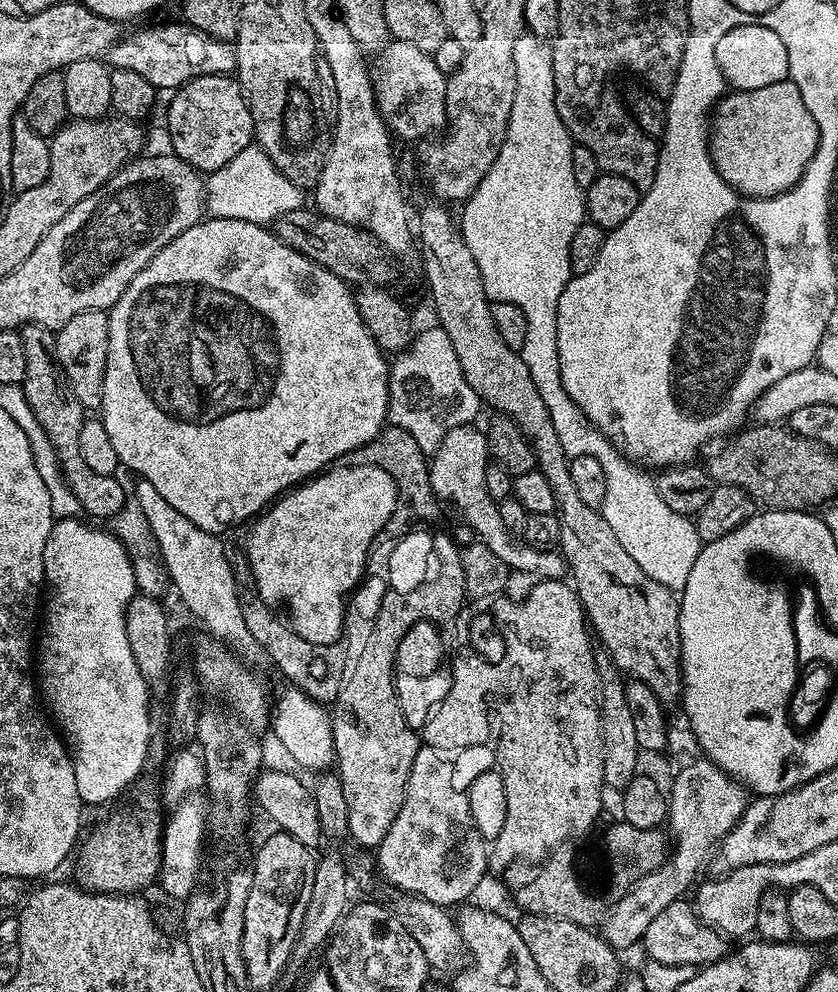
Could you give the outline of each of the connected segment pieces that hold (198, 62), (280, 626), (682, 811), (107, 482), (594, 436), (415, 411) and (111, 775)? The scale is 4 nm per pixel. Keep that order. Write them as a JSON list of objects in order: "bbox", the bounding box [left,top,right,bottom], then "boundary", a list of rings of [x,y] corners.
[{"bbox":[106,22,236,90],"boundary":[[[187,22],[156,24],[153,28],[140,28],[137,32],[121,35],[109,50],[106,60],[113,69],[134,70],[142,74],[157,90],[175,90],[193,80],[195,76],[226,76],[235,73],[236,50],[229,41],[219,40],[200,32]]]},{"bbox":[223,528,346,705],"boundary":[[[240,528],[231,529],[223,541],[223,553],[226,554],[231,573],[234,574],[242,618],[246,621],[246,630],[250,630],[256,640],[256,648],[264,648],[265,654],[276,663],[277,670],[288,679],[289,685],[302,689],[311,700],[316,700],[319,704],[331,705],[338,698],[346,679],[346,664],[344,668],[341,645],[314,645],[304,641],[285,621],[283,624],[273,613],[276,612],[275,607],[260,596],[256,580],[251,575],[248,565],[248,534]]]},{"bbox":[602,759,750,950],"boundary":[[[699,759],[686,765],[680,773],[675,773],[672,790],[668,793],[666,828],[674,843],[667,860],[659,870],[642,877],[626,895],[615,901],[603,917],[602,935],[612,948],[623,950],[635,944],[637,947],[643,941],[646,926],[650,926],[650,922],[654,922],[654,918],[670,906],[670,902],[681,899],[684,891],[697,883],[696,875],[700,867],[707,860],[709,863],[725,834],[744,817],[748,809],[750,796],[744,785],[723,772],[713,760]]]},{"bbox":[19,324,126,522],"boundary":[[[26,324],[19,329],[22,338],[22,346],[26,346],[26,378],[23,382],[23,390],[26,394],[26,402],[30,402],[30,410],[34,410],[34,418],[42,422],[42,430],[54,442],[56,452],[60,456],[60,468],[64,472],[66,482],[70,490],[74,490],[81,509],[88,512],[100,522],[111,521],[118,510],[122,510],[126,499],[125,485],[118,483],[115,476],[103,476],[94,474],[86,462],[82,462],[82,454],[78,450],[78,438],[82,435],[82,426],[86,419],[86,409],[80,405],[78,398],[70,390],[70,386],[64,382],[64,377],[50,351],[56,347],[56,337],[53,329],[43,328],[37,324]]]},{"bbox":[459,34,702,590],"boundary":[[[522,34],[516,39],[514,46],[514,70],[518,78],[518,86],[514,90],[514,106],[510,110],[508,133],[502,142],[502,150],[498,158],[494,158],[494,166],[482,178],[482,182],[474,190],[474,194],[463,201],[464,213],[459,213],[460,233],[466,238],[466,246],[470,246],[470,254],[474,254],[474,262],[478,262],[478,270],[482,274],[482,286],[488,299],[493,302],[510,302],[526,314],[526,342],[518,349],[522,362],[526,362],[526,370],[530,370],[530,378],[534,378],[534,386],[538,386],[538,394],[546,410],[550,410],[550,419],[554,422],[554,430],[562,441],[562,450],[566,450],[569,458],[589,456],[601,464],[606,473],[606,502],[598,510],[606,518],[610,530],[614,530],[618,542],[654,578],[654,582],[662,582],[662,586],[673,590],[683,590],[686,578],[690,578],[690,570],[694,570],[694,562],[698,562],[698,554],[702,541],[693,517],[683,516],[666,506],[662,494],[658,494],[655,479],[643,467],[629,460],[619,448],[612,445],[597,428],[578,410],[574,398],[566,394],[562,386],[562,374],[558,362],[558,298],[562,298],[562,290],[566,290],[568,281],[572,279],[570,266],[570,241],[574,238],[574,230],[586,220],[586,192],[574,182],[574,162],[572,149],[574,141],[568,127],[556,109],[554,102],[554,62],[552,61],[552,45],[541,42],[535,35]]]},{"bbox":[387,326,482,454],"boundary":[[[432,326],[425,332],[417,331],[411,344],[391,361],[387,423],[406,430],[425,454],[436,452],[450,430],[472,424],[480,408],[482,402],[478,394],[474,394],[470,382],[466,382],[458,354],[454,354],[454,342],[450,342],[446,330],[439,326]]]},{"bbox":[38,519,154,805],"boundary":[[[83,519],[56,520],[50,530],[50,538],[46,538],[46,554],[42,554],[42,562],[44,563],[47,596],[46,611],[42,616],[42,631],[38,636],[38,688],[42,693],[43,703],[46,705],[51,719],[58,725],[59,731],[66,741],[66,747],[74,766],[74,782],[78,782],[80,799],[85,805],[88,805],[104,804],[107,800],[112,800],[115,796],[122,795],[135,782],[136,775],[143,770],[144,764],[147,765],[149,763],[148,748],[152,744],[154,729],[152,729],[152,716],[148,713],[150,693],[146,682],[142,678],[142,674],[138,670],[138,662],[134,662],[134,653],[130,650],[130,638],[126,638],[128,604],[138,592],[136,579],[134,578],[132,557],[129,556],[124,543],[111,530],[104,529],[103,532],[100,528],[91,528],[90,525],[84,523]]]}]

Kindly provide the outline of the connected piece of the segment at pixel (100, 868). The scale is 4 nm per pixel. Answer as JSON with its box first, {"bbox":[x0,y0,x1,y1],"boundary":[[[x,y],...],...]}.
{"bbox":[74,800,163,895],"boundary":[[[152,800],[128,808],[124,816],[104,821],[83,839],[74,864],[75,883],[87,892],[137,895],[159,879],[163,848],[163,817]]]}

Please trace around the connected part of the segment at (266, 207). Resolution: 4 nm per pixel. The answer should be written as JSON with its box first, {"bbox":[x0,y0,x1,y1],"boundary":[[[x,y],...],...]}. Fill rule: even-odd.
{"bbox":[206,146,302,226],"boundary":[[[250,146],[242,150],[242,154],[234,154],[226,166],[206,176],[206,212],[217,220],[230,218],[268,226],[282,214],[290,214],[290,210],[301,208],[300,196],[302,189],[287,180],[258,146]]]}

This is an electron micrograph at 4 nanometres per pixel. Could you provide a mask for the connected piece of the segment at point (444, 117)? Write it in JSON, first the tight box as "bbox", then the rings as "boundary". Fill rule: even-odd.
{"bbox":[372,39,448,140],"boundary":[[[389,39],[375,60],[372,82],[376,90],[376,108],[387,124],[389,133],[396,138],[401,136],[404,140],[435,137],[448,122],[446,73],[438,70],[429,53],[401,40]]]}

